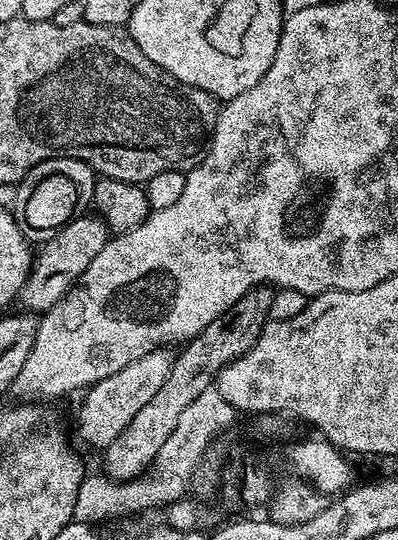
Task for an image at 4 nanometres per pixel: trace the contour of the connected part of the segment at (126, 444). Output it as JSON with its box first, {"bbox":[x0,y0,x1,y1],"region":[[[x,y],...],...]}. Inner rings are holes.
{"bbox":[105,285,273,482],"region":[[[266,285],[253,287],[243,296],[239,296],[239,300],[235,300],[235,304],[231,304],[231,308],[223,312],[223,316],[211,320],[211,324],[207,324],[203,332],[199,332],[180,347],[181,354],[179,350],[174,357],[171,372],[167,372],[167,380],[163,380],[159,392],[155,392],[155,397],[132,418],[131,424],[127,424],[123,432],[119,432],[117,439],[105,447],[105,477],[112,478],[114,482],[132,482],[148,471],[159,453],[159,448],[169,439],[174,427],[177,427],[179,416],[187,404],[198,399],[198,395],[214,385],[217,373],[227,368],[231,360],[243,356],[243,352],[247,352],[247,348],[255,344],[259,332],[270,321],[268,308],[273,293]]]}

